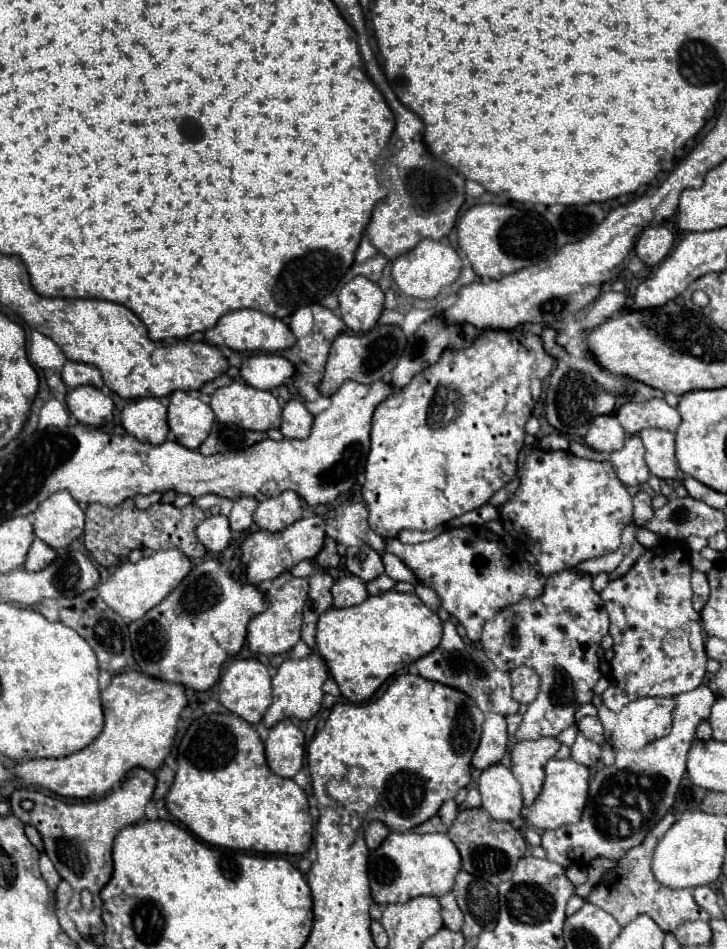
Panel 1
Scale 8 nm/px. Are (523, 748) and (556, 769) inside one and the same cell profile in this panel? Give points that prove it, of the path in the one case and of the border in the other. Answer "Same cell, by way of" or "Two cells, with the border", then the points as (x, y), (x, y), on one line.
Two cells, with the border (524, 808), (531, 807), (537, 800), (537, 797), (541, 795), (546, 779), (545, 765), (549, 759), (556, 758)

